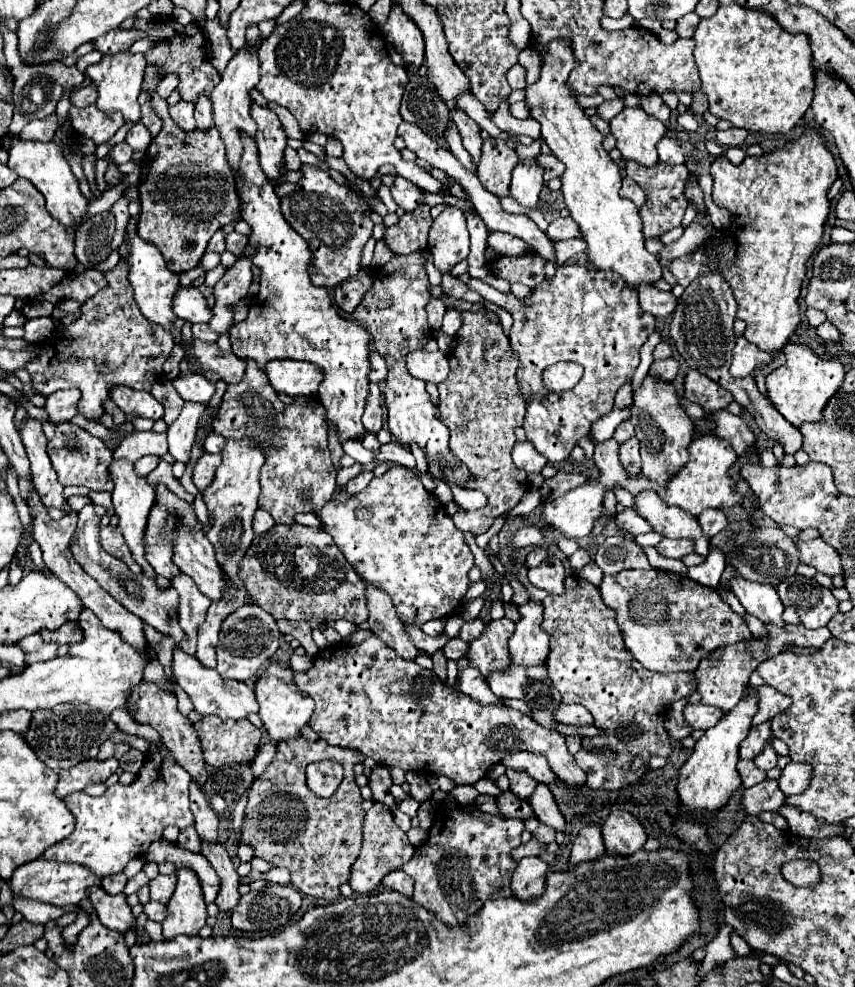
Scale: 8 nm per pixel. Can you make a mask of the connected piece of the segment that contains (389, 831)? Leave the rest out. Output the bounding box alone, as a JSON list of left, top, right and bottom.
[349,801,415,893]

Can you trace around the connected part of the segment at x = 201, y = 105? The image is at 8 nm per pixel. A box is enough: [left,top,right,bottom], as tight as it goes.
[195,97,215,131]

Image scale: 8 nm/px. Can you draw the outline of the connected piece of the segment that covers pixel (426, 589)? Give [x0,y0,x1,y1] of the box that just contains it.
[317,469,475,625]

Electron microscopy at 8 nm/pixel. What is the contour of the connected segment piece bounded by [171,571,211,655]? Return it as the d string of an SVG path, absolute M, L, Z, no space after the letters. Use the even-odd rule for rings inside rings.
M183 571L171 579L171 587L181 597L181 601L179 601L179 625L189 635L189 641L181 643L179 647L183 647L183 651L187 651L189 655L195 655L195 635L199 629L199 623L203 623L203 619L207 615L211 601L195 587L195 581L189 575L185 575Z

